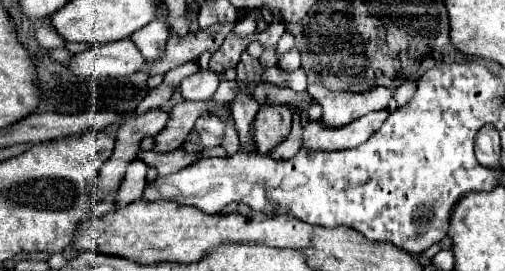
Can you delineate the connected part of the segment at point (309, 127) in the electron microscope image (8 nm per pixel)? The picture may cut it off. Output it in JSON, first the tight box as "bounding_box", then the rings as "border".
{"bounding_box":[302,113,388,151],"border":[[[370,113],[346,127],[322,127],[322,121],[308,119],[302,125],[302,149],[318,151],[344,151],[364,143],[386,121],[388,113]]]}

